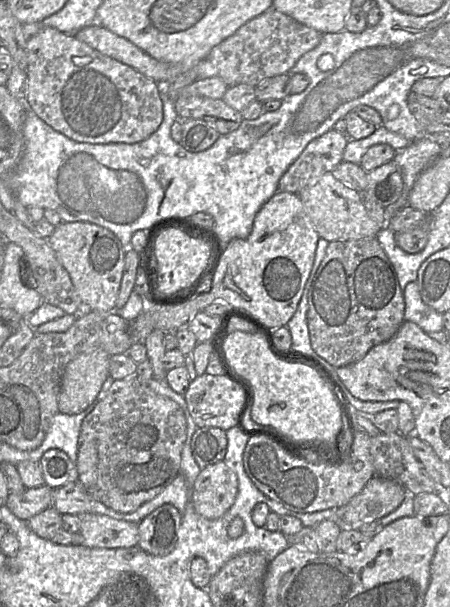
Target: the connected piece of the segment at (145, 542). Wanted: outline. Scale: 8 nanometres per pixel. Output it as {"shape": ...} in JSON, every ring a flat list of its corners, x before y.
{"shape":[[164,504,147,515,139,524,138,546,155,556,166,556,176,547,182,522,180,511]]}

